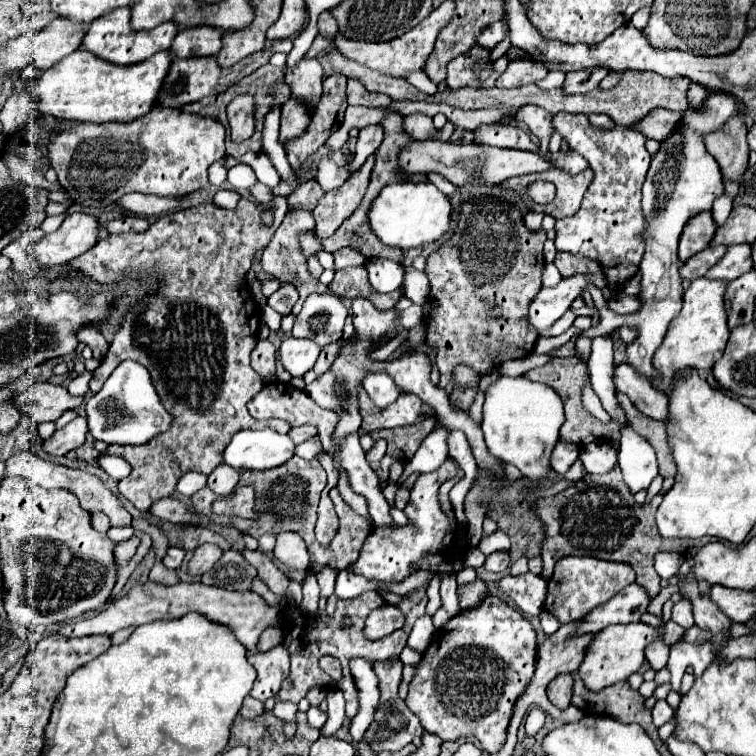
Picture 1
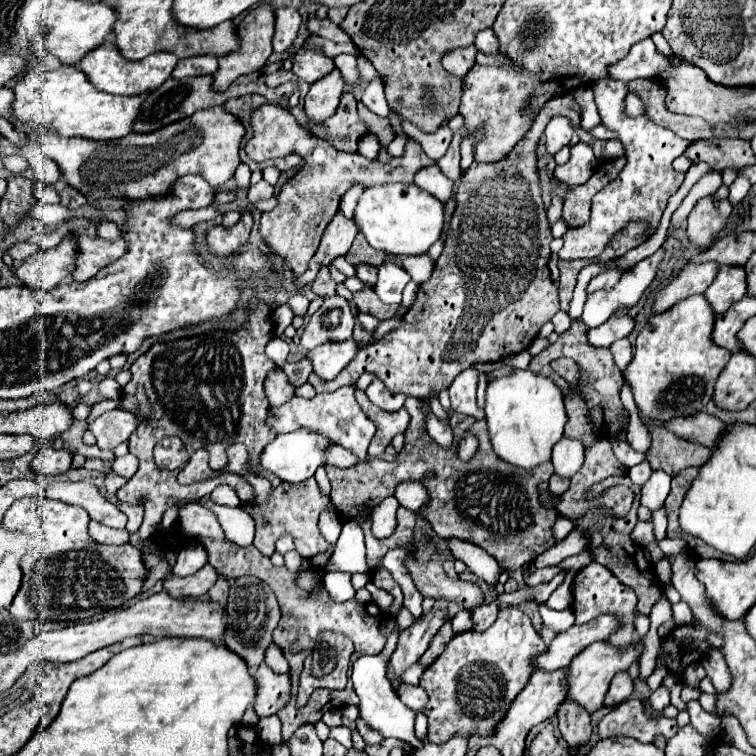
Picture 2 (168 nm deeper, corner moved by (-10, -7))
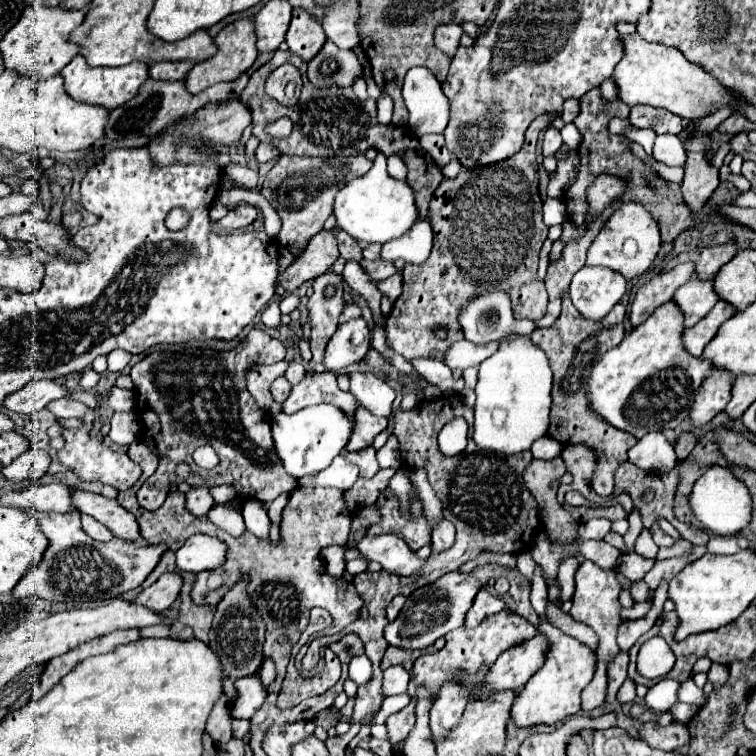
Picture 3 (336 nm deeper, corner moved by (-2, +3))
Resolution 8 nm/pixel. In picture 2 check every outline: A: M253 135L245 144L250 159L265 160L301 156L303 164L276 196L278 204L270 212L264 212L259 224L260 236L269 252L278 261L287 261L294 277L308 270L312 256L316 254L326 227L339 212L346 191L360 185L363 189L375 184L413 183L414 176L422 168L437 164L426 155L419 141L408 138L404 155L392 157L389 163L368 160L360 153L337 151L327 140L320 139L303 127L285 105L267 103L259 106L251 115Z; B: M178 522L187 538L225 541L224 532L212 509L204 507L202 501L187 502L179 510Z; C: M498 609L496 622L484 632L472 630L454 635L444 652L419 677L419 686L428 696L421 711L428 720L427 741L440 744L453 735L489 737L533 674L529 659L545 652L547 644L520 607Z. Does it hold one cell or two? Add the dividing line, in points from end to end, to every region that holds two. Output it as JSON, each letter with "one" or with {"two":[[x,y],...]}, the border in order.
{"A":"one","B":"one","C":"one"}

